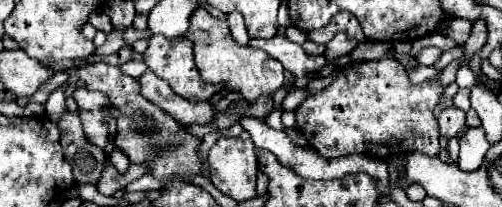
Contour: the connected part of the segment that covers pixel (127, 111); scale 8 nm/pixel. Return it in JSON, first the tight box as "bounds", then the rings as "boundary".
{"bounds":[65,63,201,179],"boundary":[[[95,63],[81,69],[65,69],[67,75],[77,75],[81,83],[85,83],[87,89],[107,93],[111,99],[111,105],[119,111],[119,135],[115,137],[115,147],[123,149],[123,153],[129,157],[131,163],[145,163],[149,167],[149,173],[155,179],[179,173],[179,175],[197,175],[201,167],[201,159],[197,155],[197,149],[201,141],[193,135],[189,135],[171,115],[167,115],[163,109],[155,107],[143,95],[139,95],[139,83],[133,77],[127,77],[121,73],[119,67],[107,65],[107,63]]]}

